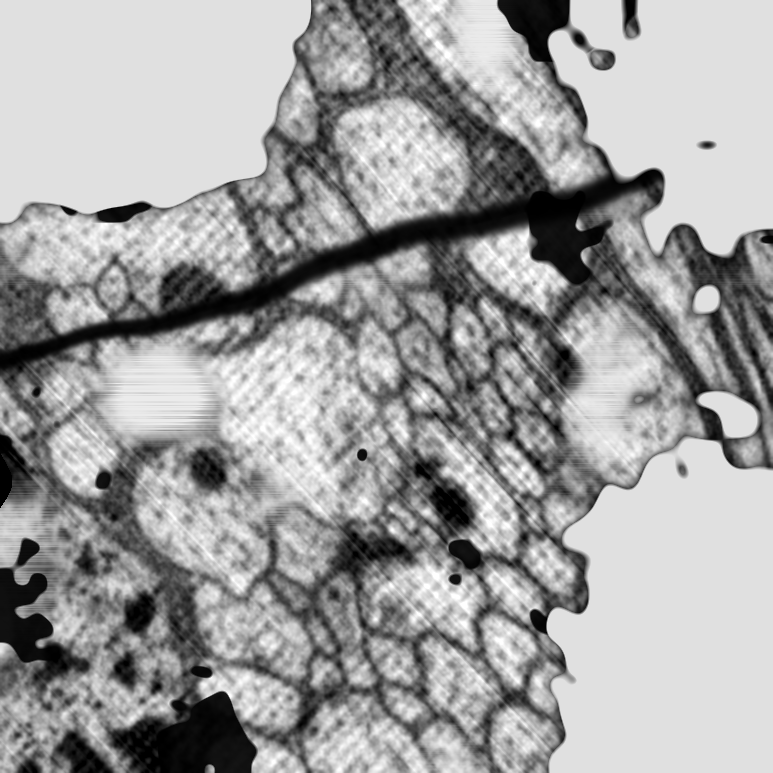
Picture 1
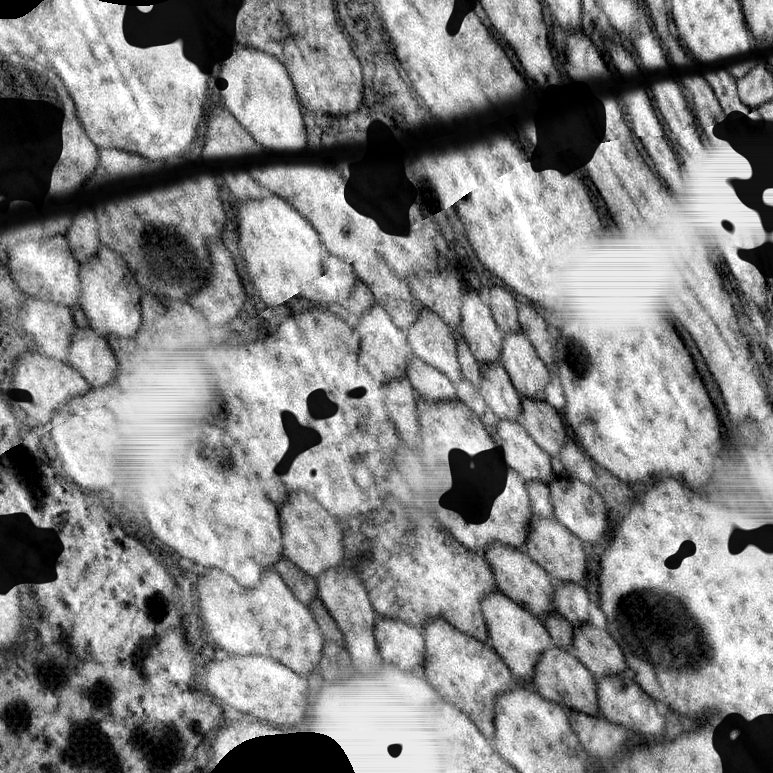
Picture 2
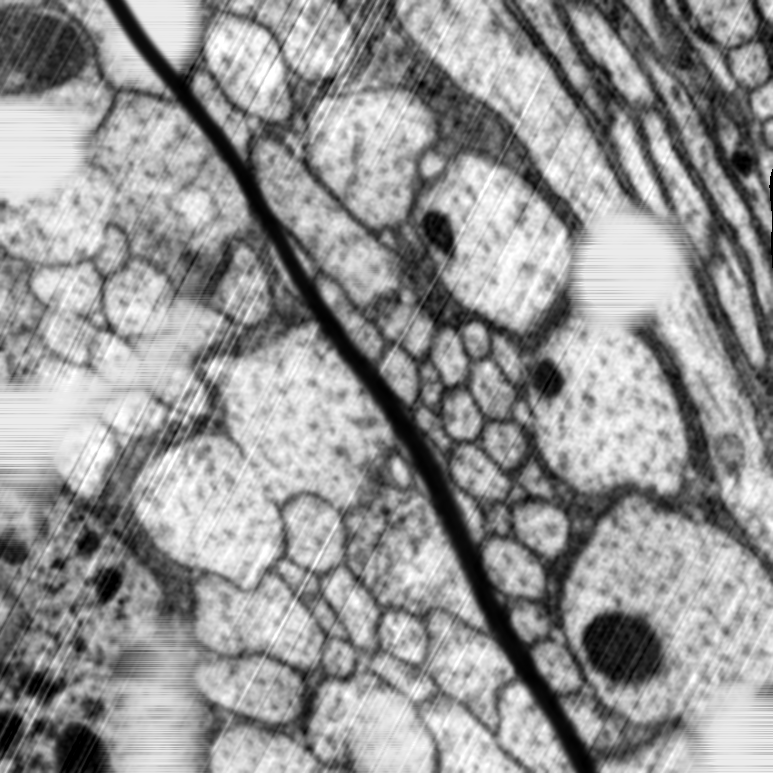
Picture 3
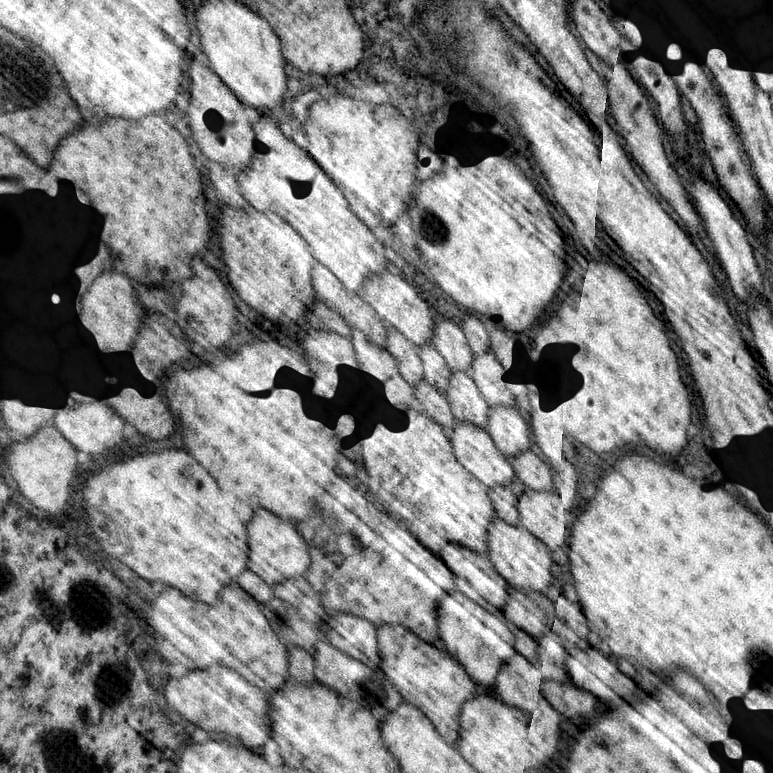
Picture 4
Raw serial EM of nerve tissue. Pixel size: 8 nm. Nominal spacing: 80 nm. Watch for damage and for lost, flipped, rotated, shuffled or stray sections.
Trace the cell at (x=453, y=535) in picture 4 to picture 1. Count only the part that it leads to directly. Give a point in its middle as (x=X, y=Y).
(x=444, y=450)

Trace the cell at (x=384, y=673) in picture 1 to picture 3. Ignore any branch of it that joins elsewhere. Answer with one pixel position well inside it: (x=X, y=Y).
(x=399, y=633)

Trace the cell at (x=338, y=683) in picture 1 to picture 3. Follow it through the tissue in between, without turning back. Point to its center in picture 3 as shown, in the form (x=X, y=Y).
(x=338, y=655)

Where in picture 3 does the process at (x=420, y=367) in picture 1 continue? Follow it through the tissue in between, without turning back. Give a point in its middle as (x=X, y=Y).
(x=398, y=371)

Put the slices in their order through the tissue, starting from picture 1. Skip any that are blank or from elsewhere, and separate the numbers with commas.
1, 2, 3, 4

